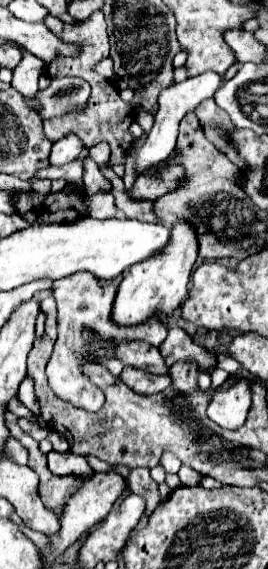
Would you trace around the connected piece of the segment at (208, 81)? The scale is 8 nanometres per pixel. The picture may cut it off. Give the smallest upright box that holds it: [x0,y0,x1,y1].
[136,72,220,176]

